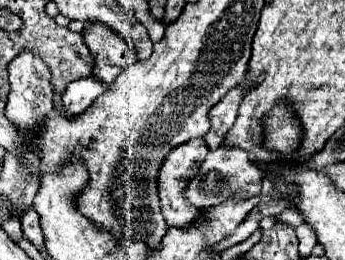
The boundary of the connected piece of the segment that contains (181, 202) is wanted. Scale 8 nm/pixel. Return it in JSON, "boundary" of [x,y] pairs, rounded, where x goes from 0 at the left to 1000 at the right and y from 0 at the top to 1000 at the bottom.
{"boundary":[[[562,535],[557,550],[533,550],[533,565],[516,565],[510,581],[499,581],[499,596],[487,596],[487,612],[475,619],[475,642],[464,650],[464,781],[470,781],[470,812],[487,873],[551,873],[580,842],[586,804],[562,796],[539,765],[533,727],[545,712],[545,688],[557,688],[574,665],[580,627],[591,627],[603,581],[609,573],[591,535]]]}

